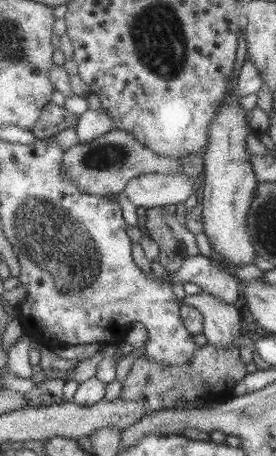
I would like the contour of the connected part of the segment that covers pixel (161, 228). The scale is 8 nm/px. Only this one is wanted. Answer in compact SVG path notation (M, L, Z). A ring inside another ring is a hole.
M162 207L146 212L146 230L159 248L157 261L165 268L166 275L175 273L186 257L199 254L195 234L180 224L175 215Z

